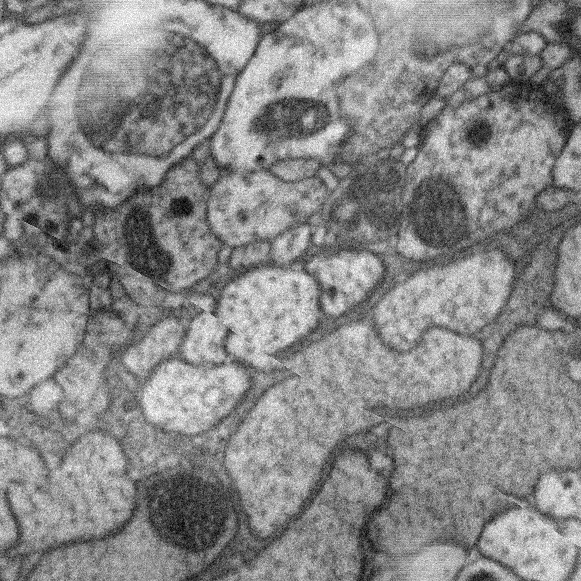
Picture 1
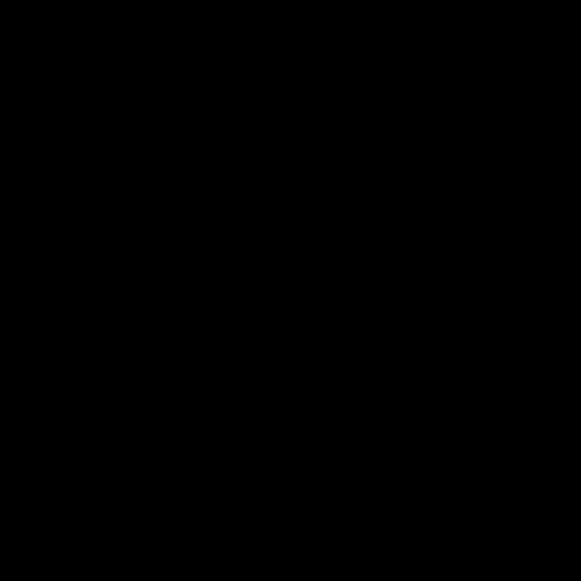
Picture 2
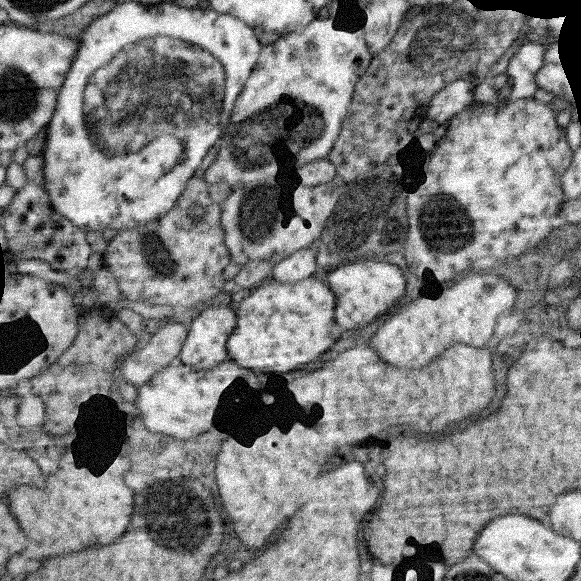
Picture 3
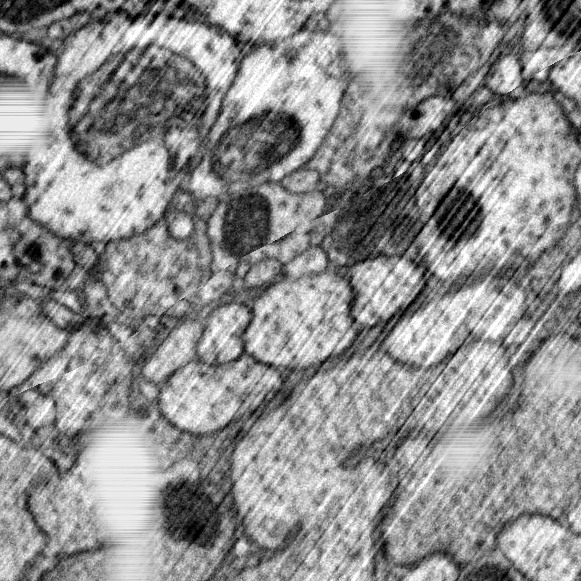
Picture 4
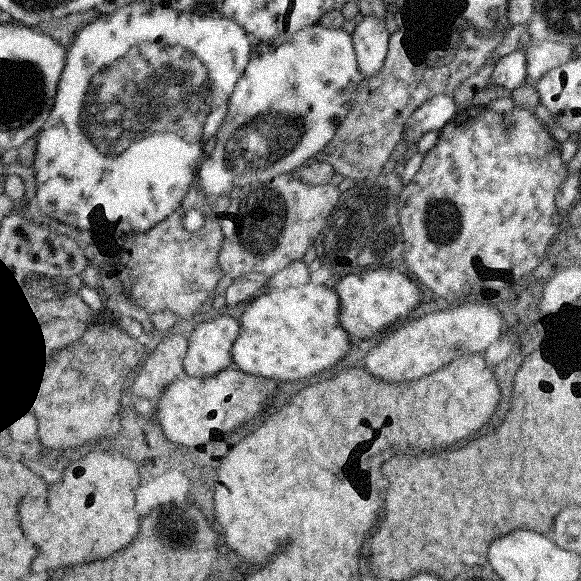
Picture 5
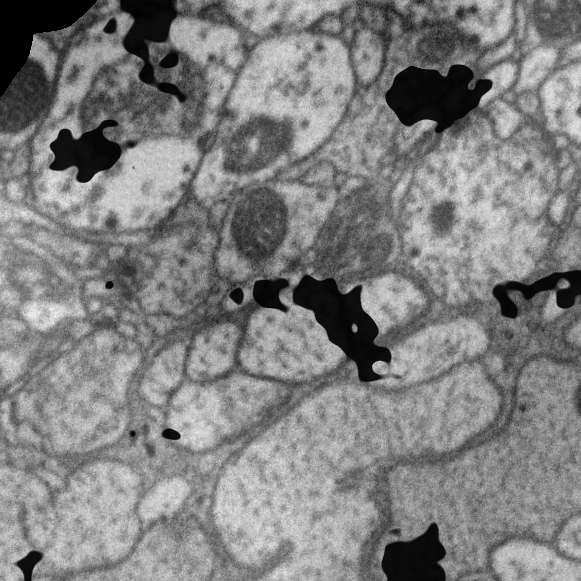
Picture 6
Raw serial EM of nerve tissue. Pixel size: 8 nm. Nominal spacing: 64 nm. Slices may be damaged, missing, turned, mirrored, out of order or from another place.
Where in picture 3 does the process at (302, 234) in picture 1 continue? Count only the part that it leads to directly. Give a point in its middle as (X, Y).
(302, 265)

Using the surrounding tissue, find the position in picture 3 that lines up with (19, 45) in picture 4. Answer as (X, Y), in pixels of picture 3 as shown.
(33, 37)

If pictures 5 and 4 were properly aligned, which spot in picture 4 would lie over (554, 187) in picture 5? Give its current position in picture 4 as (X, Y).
(568, 179)

